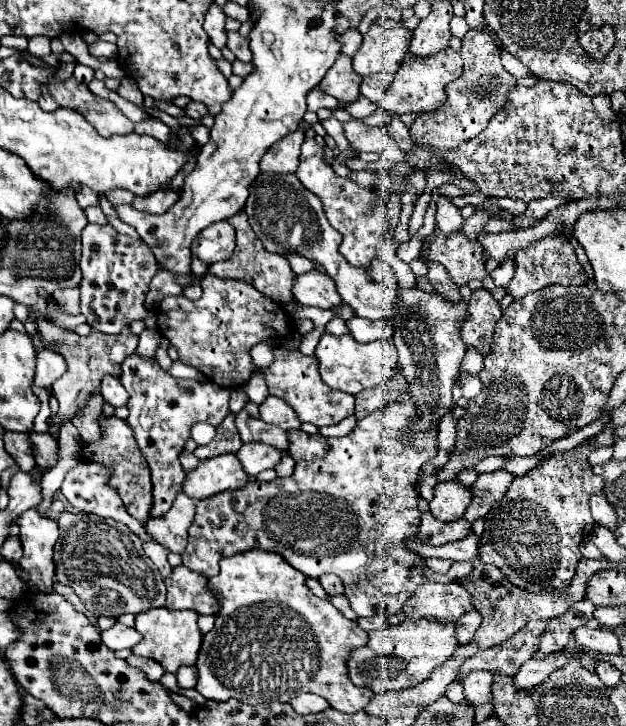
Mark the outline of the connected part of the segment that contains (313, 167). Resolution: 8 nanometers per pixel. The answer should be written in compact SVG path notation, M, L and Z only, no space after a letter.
M306 139L302 143L302 155L300 155L300 165L296 169L296 175L304 177L304 187L308 187L308 191L312 191L322 199L328 221L332 223L332 227L336 227L342 233L344 239L340 245L340 253L354 267L368 267L370 261L382 249L384 241L388 239L388 219L384 209L378 209L378 211L372 209L372 203L380 201L380 193L368 191L364 187L356 187L356 183L344 177L338 177L332 171L330 163L324 159L324 149L314 139Z

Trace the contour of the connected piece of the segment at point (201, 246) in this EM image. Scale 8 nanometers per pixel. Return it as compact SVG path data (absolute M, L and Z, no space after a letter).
M227 221L206 227L192 243L192 253L204 263L216 263L230 259L236 247L235 230Z

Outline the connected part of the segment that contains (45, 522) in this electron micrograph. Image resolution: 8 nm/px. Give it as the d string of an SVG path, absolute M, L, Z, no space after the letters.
M36 509L20 515L16 523L20 525L20 541L24 545L24 555L18 565L28 575L28 587L34 593L52 593L52 549L58 539L58 525L52 519L40 517Z

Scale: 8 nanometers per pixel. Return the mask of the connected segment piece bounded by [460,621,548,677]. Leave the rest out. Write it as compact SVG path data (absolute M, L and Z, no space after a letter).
M530 621L522 631L519 631L506 641L488 651L476 653L470 661L466 661L460 669L460 675L466 675L474 669L500 671L504 675L514 675L524 661L528 661L534 651L538 651L540 637L546 631L548 621Z

